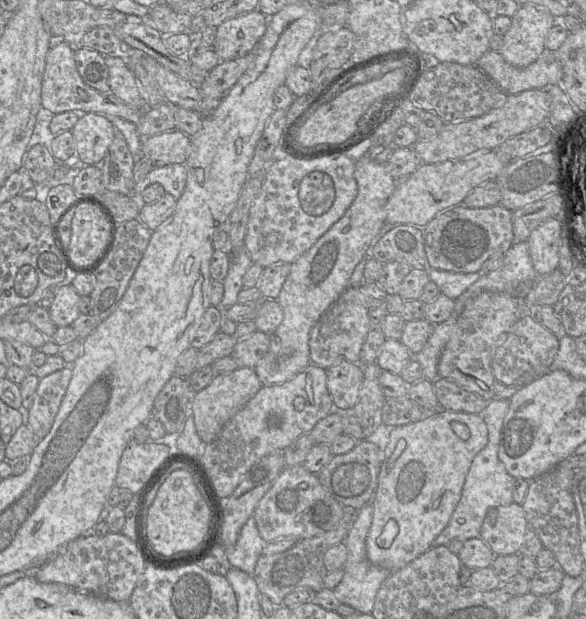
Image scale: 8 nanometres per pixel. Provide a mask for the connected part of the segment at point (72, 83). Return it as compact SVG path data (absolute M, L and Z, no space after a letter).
M63 40L56 41L49 49L41 85L41 106L53 114L79 110L85 113L100 113L107 117L119 117L137 124L144 110L127 105L112 92L101 93L85 84L77 70L74 49Z

